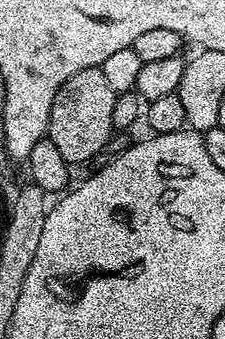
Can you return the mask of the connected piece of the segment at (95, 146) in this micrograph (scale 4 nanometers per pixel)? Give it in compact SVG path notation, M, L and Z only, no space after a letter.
M98 66L85 68L85 72L77 72L77 76L69 76L69 80L61 84L57 100L53 100L53 112L49 112L47 137L57 144L67 163L87 162L106 148L115 130L113 104L116 97L105 80L105 72Z

